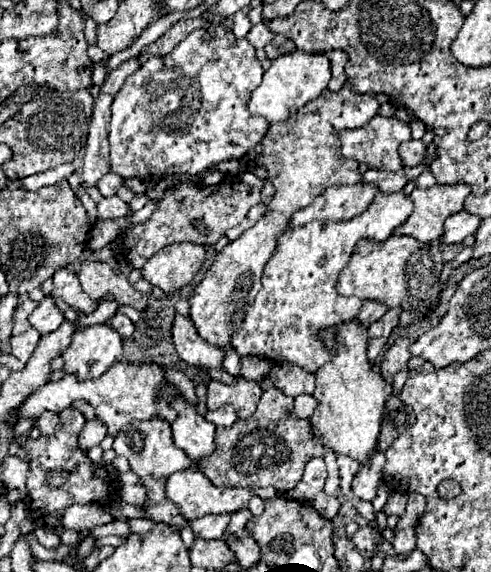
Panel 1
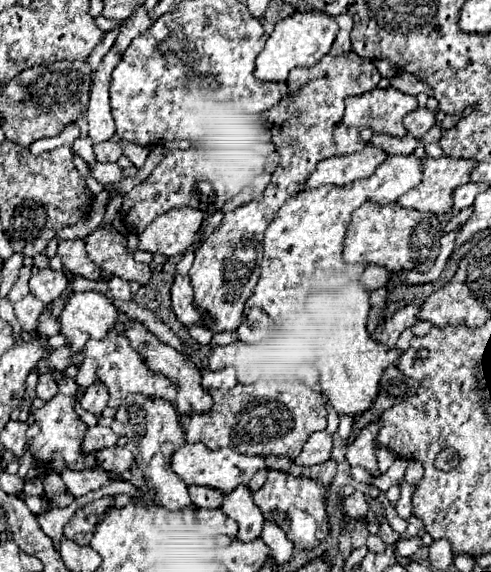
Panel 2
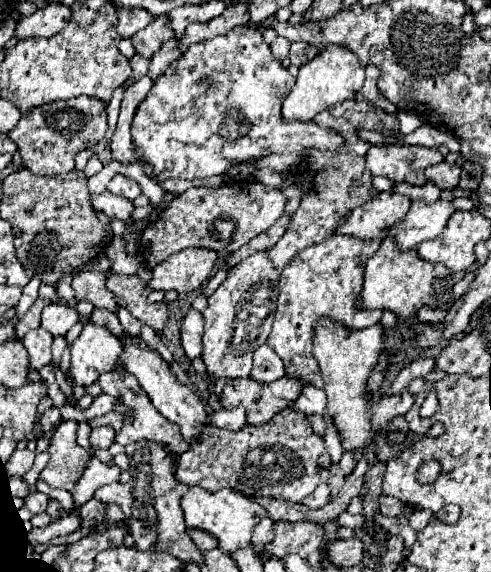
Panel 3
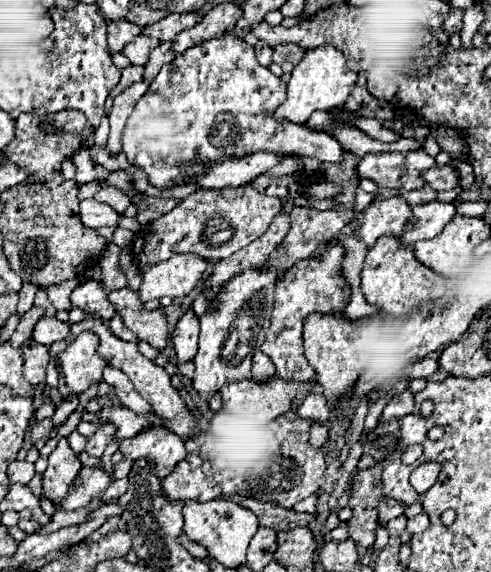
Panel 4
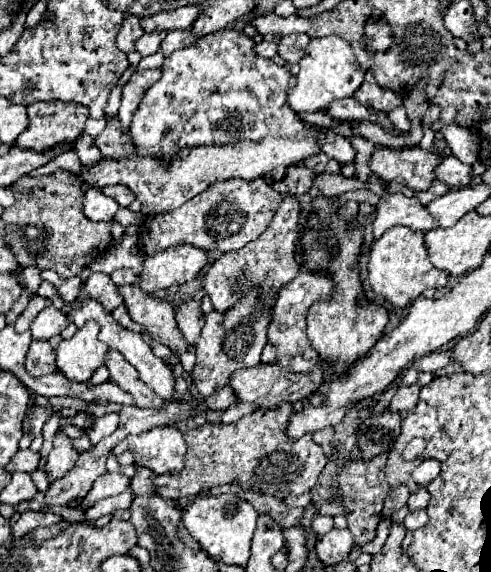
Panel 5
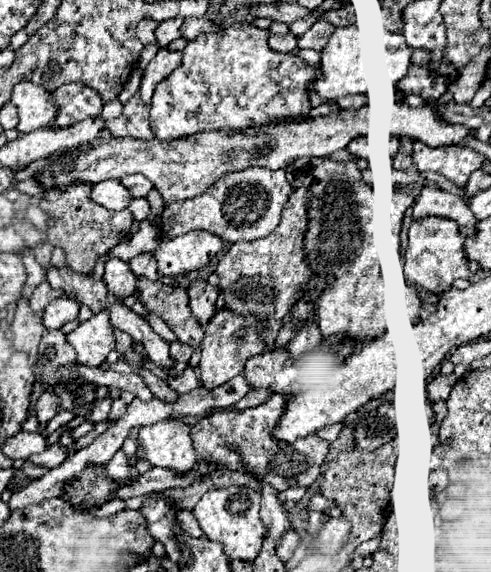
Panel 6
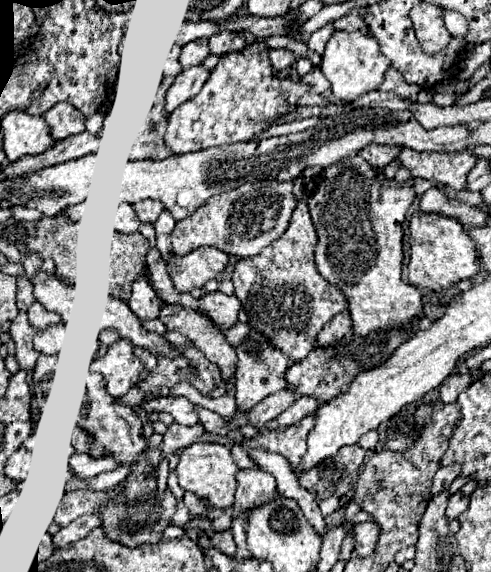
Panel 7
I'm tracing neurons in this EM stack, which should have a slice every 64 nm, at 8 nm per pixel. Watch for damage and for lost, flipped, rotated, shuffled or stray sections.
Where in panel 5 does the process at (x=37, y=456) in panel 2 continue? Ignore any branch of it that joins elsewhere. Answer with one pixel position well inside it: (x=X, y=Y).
(x=64, y=457)

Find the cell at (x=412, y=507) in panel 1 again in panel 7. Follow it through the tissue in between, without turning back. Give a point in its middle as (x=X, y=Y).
(x=458, y=505)

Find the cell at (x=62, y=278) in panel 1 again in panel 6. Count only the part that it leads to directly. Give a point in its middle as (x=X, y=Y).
(x=119, y=279)

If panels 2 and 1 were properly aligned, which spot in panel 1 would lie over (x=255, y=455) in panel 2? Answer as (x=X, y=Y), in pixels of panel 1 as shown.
(x=254, y=487)

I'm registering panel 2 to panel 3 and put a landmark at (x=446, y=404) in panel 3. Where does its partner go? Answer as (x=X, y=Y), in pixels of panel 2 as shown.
(x=437, y=351)

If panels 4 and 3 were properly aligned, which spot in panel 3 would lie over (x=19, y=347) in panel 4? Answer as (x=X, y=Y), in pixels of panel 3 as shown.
(x=24, y=336)

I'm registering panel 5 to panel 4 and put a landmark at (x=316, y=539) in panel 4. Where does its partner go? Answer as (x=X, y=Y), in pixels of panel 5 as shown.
(x=317, y=533)

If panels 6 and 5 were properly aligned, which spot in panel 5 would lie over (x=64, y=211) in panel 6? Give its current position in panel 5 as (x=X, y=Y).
(x=50, y=225)

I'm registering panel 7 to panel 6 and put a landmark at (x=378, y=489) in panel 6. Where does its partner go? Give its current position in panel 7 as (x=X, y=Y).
(x=416, y=490)

